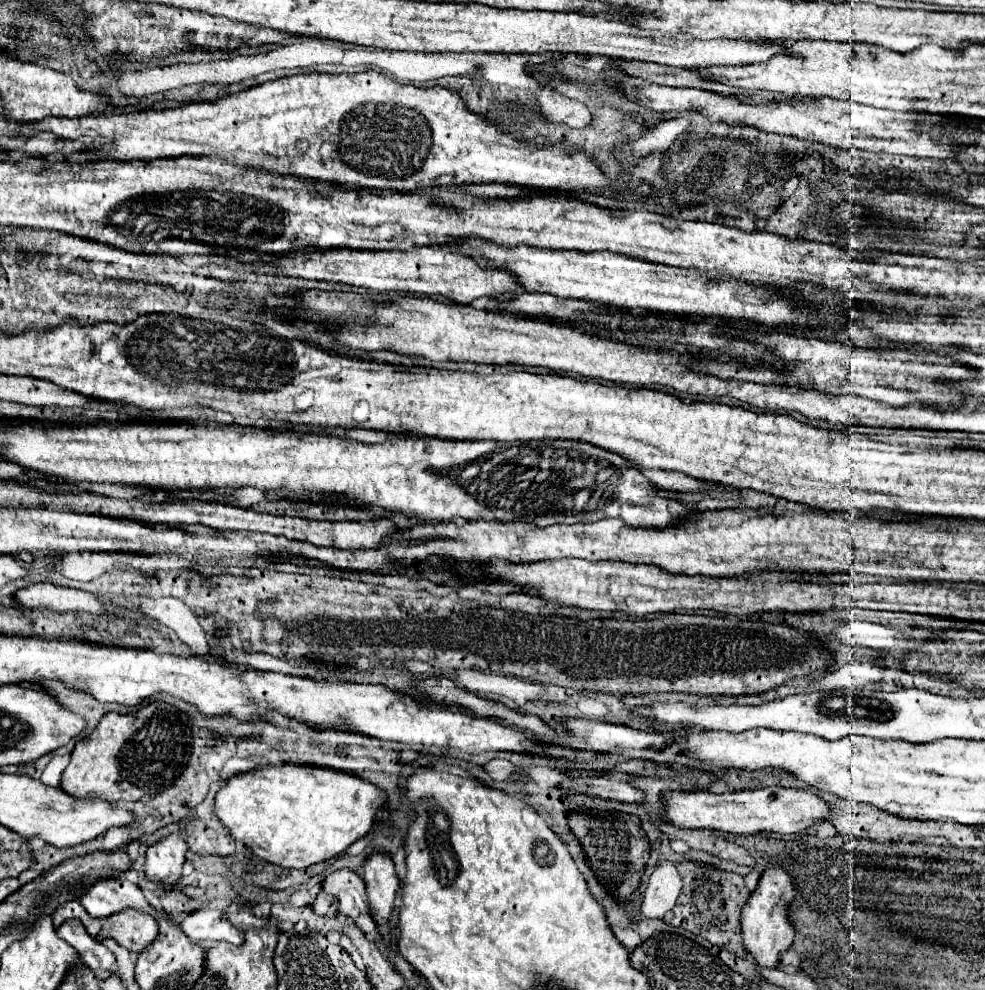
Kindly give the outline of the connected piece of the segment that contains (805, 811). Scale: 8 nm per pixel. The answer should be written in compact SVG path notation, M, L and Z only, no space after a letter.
M762 788L762 790L742 790L732 794L670 792L664 796L664 806L666 806L666 820L678 828L710 828L730 834L804 832L816 822L828 820L834 812L834 808L818 794L814 794L812 790L798 790L798 788Z

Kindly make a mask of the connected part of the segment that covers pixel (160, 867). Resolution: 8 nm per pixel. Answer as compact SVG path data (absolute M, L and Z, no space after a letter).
M170 832L160 836L154 844L146 848L146 878L172 886L182 876L182 864L188 844L182 832Z

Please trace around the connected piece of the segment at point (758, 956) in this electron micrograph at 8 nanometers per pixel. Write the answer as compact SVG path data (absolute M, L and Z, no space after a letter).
M778 864L768 866L762 874L756 890L750 894L750 900L742 908L742 936L746 950L754 956L760 966L776 966L780 952L790 948L794 940L794 928L788 924L788 904L792 904L792 878Z

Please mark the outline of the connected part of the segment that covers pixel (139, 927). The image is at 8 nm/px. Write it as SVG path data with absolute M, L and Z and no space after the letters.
M126 908L122 912L108 916L102 928L104 928L102 934L98 934L100 940L110 936L134 952L142 952L156 938L156 932L160 930L152 914L134 908Z

